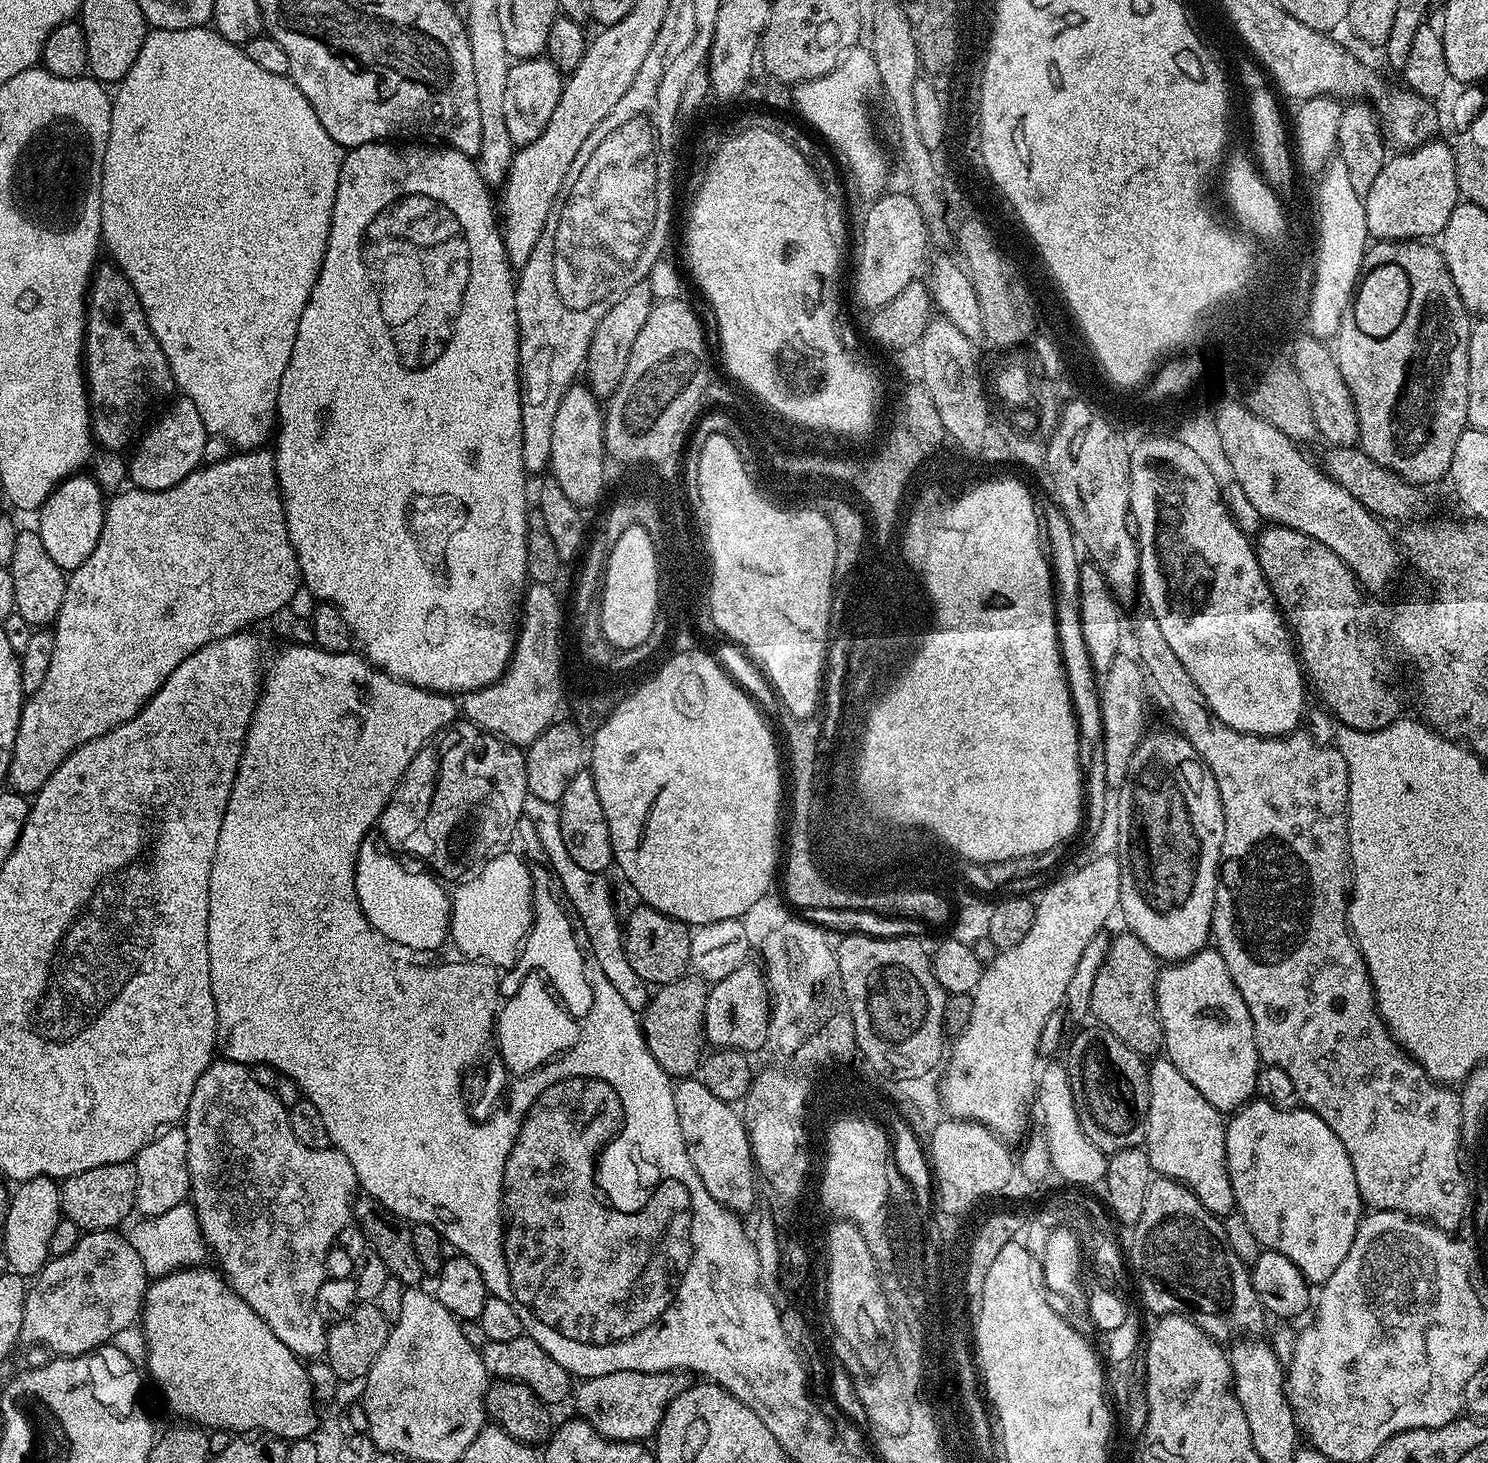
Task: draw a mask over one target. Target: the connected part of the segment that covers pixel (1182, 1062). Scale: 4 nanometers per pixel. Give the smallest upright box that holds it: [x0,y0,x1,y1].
[1156,946,1262,1114]

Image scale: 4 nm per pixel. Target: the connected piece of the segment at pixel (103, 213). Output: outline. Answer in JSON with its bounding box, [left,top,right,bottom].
[100,26,346,450]

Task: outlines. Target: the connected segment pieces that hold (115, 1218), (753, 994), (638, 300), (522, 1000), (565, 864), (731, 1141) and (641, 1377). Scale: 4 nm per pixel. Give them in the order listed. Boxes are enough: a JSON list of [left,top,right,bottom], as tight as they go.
[[60,1162,138,1232],[704,962,770,1054],[586,282,653,398],[496,973,580,1076],[523,795,650,1012],[673,1078,757,1214],[574,1370,689,1442]]

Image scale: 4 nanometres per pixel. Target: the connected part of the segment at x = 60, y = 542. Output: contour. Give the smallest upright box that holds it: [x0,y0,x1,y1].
[38,474,106,573]

